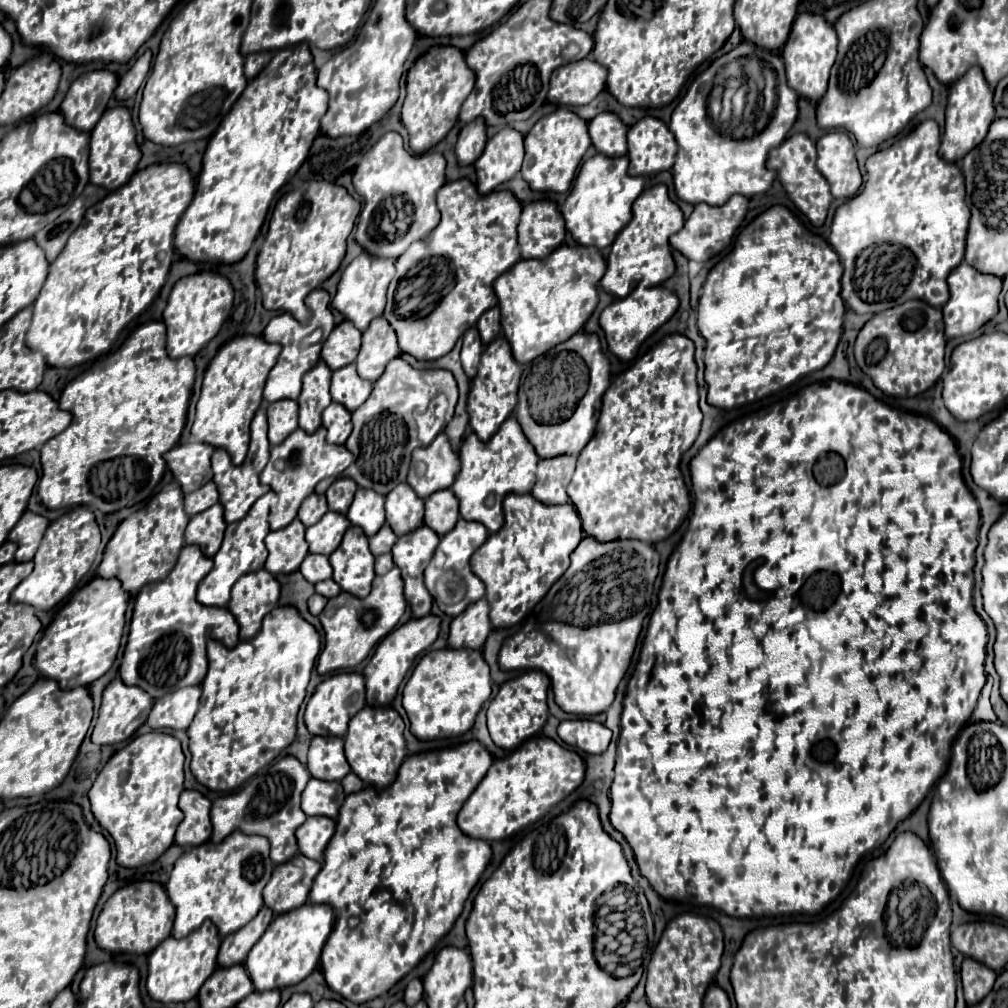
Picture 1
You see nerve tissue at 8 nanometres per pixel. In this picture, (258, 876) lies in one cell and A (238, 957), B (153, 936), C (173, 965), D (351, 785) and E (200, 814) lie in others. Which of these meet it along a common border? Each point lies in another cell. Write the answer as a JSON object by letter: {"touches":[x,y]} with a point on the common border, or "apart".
{"A":{"touches":[244,925]},"B":{"touches":[172,905]},"C":{"touches":[198,927]},"D":"apart","E":{"touches":[198,844]}}

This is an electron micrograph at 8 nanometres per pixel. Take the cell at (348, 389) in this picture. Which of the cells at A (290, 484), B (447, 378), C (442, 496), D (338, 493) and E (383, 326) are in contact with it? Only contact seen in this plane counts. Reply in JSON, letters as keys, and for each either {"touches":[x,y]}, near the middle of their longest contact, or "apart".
{"A":"apart","B":{"touches":[366,399]},"C":"apart","D":"apart","E":{"touches":[360,376]}}

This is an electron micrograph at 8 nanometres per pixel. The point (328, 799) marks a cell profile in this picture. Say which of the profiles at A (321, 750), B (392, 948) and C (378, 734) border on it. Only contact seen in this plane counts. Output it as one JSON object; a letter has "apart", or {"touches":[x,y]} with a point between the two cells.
{"A":{"touches":[325,779]},"B":{"touches":[340,807]},"C":"apart"}

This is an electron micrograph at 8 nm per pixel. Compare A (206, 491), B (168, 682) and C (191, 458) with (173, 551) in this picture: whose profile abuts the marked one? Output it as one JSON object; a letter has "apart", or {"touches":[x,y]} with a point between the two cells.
{"A":{"touches":[184,508]},"B":{"touches":[166,576]},"C":{"touches":[180,486]}}

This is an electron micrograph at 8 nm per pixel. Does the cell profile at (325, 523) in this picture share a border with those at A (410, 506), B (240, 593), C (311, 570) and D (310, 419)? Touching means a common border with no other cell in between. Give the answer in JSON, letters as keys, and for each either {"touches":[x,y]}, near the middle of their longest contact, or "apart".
{"A":"apart","B":"apart","C":{"touches":[319,553]},"D":"apart"}

